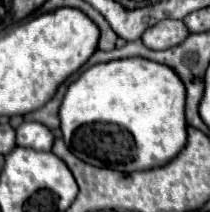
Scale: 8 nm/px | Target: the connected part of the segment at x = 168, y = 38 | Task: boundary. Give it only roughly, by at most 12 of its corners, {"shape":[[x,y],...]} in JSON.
{"shape":[[162,20],[142,34],[150,50],[178,46],[188,36],[182,20]]}

